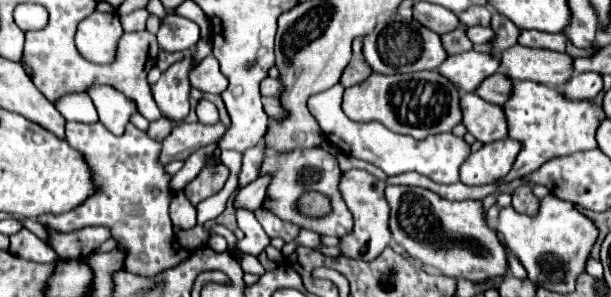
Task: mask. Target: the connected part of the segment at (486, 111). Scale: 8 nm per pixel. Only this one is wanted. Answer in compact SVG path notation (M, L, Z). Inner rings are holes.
M468 92L462 96L462 114L464 126L470 134L476 136L476 140L486 144L508 138L506 116L502 112L502 106L494 106L482 100L478 94Z

